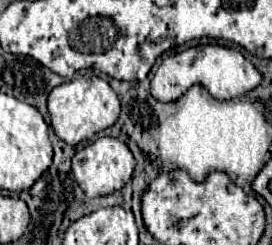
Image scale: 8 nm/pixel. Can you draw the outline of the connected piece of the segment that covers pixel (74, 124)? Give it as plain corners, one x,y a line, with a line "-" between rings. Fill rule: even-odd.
92,75
92,77
72,79
54,87
48,95
48,111
50,111
50,125
54,133
62,141
70,145
78,145
80,141
90,139
98,131
112,127
116,123
120,115
120,99
104,79

